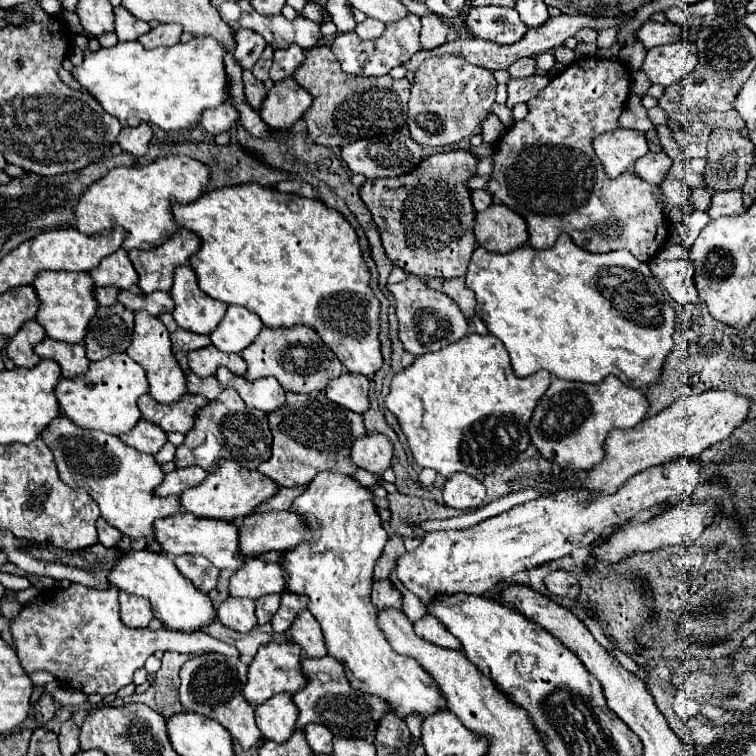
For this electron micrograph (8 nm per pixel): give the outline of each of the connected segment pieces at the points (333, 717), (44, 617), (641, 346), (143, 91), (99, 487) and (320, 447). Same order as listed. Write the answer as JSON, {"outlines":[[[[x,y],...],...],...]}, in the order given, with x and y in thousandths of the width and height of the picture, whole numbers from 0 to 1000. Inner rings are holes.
{"outlines":[[[[440,868],[406,870],[398,878],[398,889],[406,899],[406,907],[388,918],[388,929],[396,937],[393,963],[403,963],[411,955],[433,960],[443,974],[451,976],[493,976],[499,955],[515,942],[515,934],[499,921],[467,915],[462,899],[456,897],[454,881]]],[[[94,772],[89,780],[54,780],[49,791],[30,804],[15,823],[15,841],[36,892],[62,886],[89,907],[112,918],[155,918],[157,910],[173,905],[176,889],[208,860],[231,860],[239,865],[290,862],[298,868],[316,868],[306,852],[295,852],[271,836],[231,836],[224,831],[168,831],[157,817],[155,778],[126,780],[107,772]]],[[[742,307],[734,325],[724,328],[724,331],[710,331],[710,328],[702,328],[700,323],[694,323],[692,328],[684,328],[681,333],[673,333],[673,336],[655,336],[655,333],[647,333],[642,331],[639,325],[631,325],[628,333],[623,336],[623,344],[620,344],[620,352],[618,352],[618,365],[615,365],[615,373],[618,378],[628,386],[631,392],[631,402],[634,402],[634,418],[636,423],[642,426],[644,437],[657,444],[665,455],[668,455],[668,463],[673,466],[676,471],[676,484],[679,484],[679,492],[681,497],[687,500],[694,500],[700,495],[708,495],[710,489],[724,489],[729,492],[731,497],[737,500],[745,500],[745,503],[761,503],[761,505],[782,505],[782,508],[792,508],[800,497],[806,495],[813,495],[821,505],[827,505],[829,511],[837,511],[837,513],[853,513],[858,508],[864,508],[872,495],[874,495],[874,484],[882,474],[882,468],[888,466],[890,460],[890,434],[893,434],[893,410],[888,407],[882,392],[877,389],[874,378],[869,376],[869,370],[864,368],[861,357],[856,349],[840,344],[840,339],[835,339],[835,333],[829,331],[813,331],[813,333],[806,333],[806,336],[782,336],[776,331],[769,331],[766,325],[758,323],[758,317]]],[[[274,48],[205,66],[194,66],[184,56],[157,56],[149,63],[112,71],[110,85],[97,93],[97,101],[163,167],[194,161],[216,172],[247,172],[263,164],[269,146],[303,135],[306,108],[300,106],[298,71],[300,63]]],[[[78,550],[57,569],[54,579],[73,603],[78,632],[94,646],[115,648],[118,656],[131,667],[134,685],[142,688],[142,693],[147,693],[149,698],[155,698],[160,706],[179,712],[179,714],[200,712],[200,709],[205,709],[205,704],[202,704],[205,688],[231,683],[237,675],[242,675],[234,656],[224,656],[224,659],[205,656],[205,643],[210,643],[213,635],[218,632],[218,624],[213,622],[213,614],[205,608],[205,603],[184,598],[184,595],[163,587],[163,582],[157,577],[147,577],[142,571],[115,571],[115,569],[104,566],[102,561],[97,561],[94,556],[89,556],[89,550]]],[[[380,519],[377,537],[356,548],[356,563],[361,571],[361,603],[340,622],[366,640],[377,646],[406,643],[425,622],[440,622],[459,630],[472,624],[472,614],[464,608],[464,587],[485,574],[480,550],[438,532],[430,519]]]]}

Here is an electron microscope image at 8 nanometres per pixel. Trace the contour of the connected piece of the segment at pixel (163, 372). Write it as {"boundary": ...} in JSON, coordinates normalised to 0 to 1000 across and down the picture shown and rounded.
{"boundary":[[[179,413],[179,437],[173,444],[173,458],[168,460],[168,468],[192,487],[194,503],[197,503],[197,521],[216,534],[229,534],[231,529],[242,526],[247,521],[247,495],[239,489],[237,479],[231,476],[231,468],[226,466],[226,447],[218,434],[218,429],[200,418],[197,413]]]}

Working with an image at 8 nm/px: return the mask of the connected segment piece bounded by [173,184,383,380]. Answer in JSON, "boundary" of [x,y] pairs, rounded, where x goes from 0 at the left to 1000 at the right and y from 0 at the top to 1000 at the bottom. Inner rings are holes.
{"boundary":[[[343,243],[282,251],[255,270],[229,270],[229,283],[234,296],[266,312],[269,325],[250,347],[269,386],[298,402],[324,405],[356,434],[388,434],[390,429],[417,434],[427,455],[438,458],[462,492],[493,503],[496,492],[507,484],[501,450],[504,399],[488,381],[488,357],[478,339],[472,307],[454,283],[433,275],[425,265],[372,257]]]}

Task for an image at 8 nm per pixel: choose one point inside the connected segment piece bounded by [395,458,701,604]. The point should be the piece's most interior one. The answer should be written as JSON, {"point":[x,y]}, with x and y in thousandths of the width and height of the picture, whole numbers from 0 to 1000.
{"point":[626,741]}

